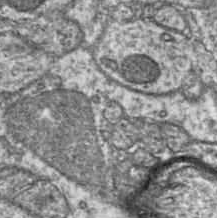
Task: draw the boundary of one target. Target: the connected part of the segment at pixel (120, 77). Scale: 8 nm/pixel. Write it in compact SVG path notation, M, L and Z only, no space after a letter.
M109 19L104 32L91 49L95 63L110 79L132 90L162 95L180 90L193 67L193 40L187 33L179 33L156 24L153 20L134 19L119 22Z

